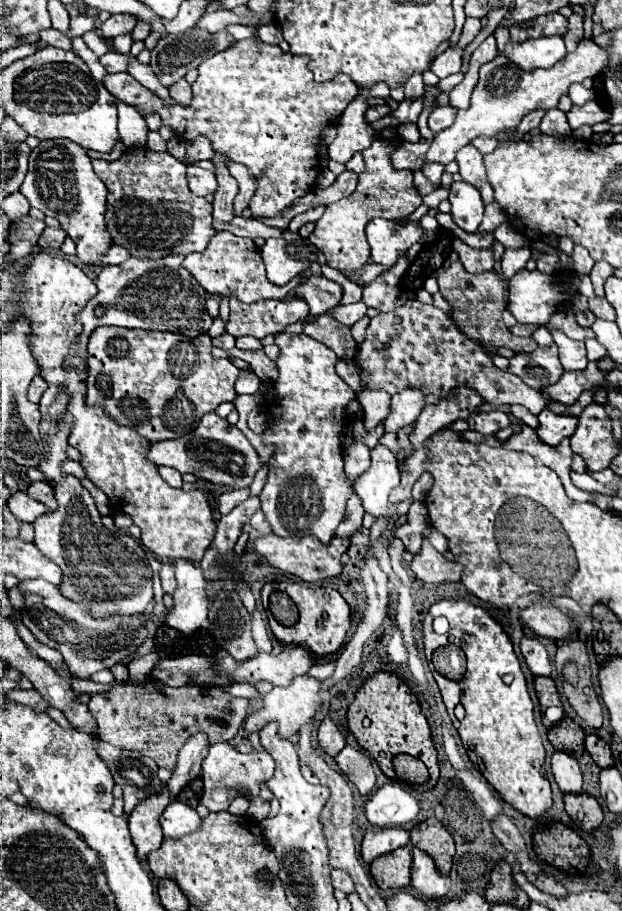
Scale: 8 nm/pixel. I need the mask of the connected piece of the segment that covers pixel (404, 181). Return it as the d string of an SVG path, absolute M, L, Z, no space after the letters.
M375 139L369 149L363 151L363 159L367 169L359 175L357 189L353 195L339 199L333 205L327 205L323 217L315 223L315 231L309 235L309 241L313 241L325 255L327 265L333 269L339 269L341 273L359 271L369 261L369 243L365 239L365 225L375 217L387 217L387 219L401 219L411 215L421 205L421 195L413 187L413 173L403 169L397 171L391 167L391 153L393 145L391 141Z

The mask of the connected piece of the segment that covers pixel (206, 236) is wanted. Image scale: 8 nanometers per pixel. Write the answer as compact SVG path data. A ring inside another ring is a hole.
M137 147L127 150L117 161L93 159L93 169L99 179L107 185L107 211L105 223L115 245L125 247L137 259L161 259L167 255L189 255L193 251L205 251L213 231L213 205L189 191L187 185L187 165L175 159L169 151L157 153L149 147Z

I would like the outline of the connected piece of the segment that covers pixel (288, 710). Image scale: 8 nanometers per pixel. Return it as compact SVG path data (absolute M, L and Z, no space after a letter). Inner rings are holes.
M301 675L297 679L293 679L287 687L273 687L265 697L263 697L263 707L257 709L255 713L247 715L245 721L243 721L243 731L245 731L245 737L251 735L251 733L257 733L261 731L261 727L265 723L279 723L279 735L281 737L291 737L295 735L317 711L317 701L319 701L319 681L309 677L309 675Z

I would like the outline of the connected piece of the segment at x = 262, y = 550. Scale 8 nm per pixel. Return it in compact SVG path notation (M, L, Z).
M267 535L267 537L257 537L253 541L253 549L261 559L265 559L271 567L277 567L285 573L297 575L299 579L307 583L317 583L325 577L335 577L341 573L343 563L341 557L345 555L349 547L349 539L333 539L329 545L323 545L315 537L277 537L277 535Z

